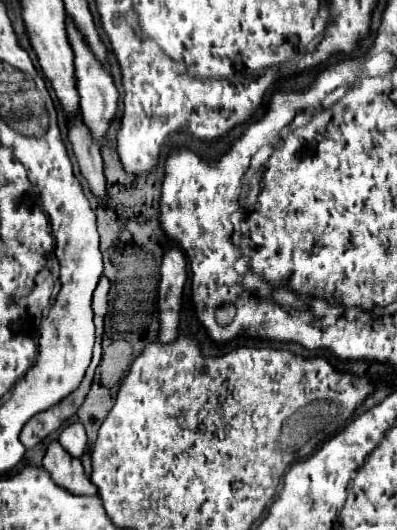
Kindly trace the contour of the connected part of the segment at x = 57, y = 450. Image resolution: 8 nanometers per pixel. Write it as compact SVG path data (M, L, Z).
M52 442L44 456L44 468L50 472L52 480L72 494L96 496L98 488L86 478L84 468L78 458L72 458L58 442Z

